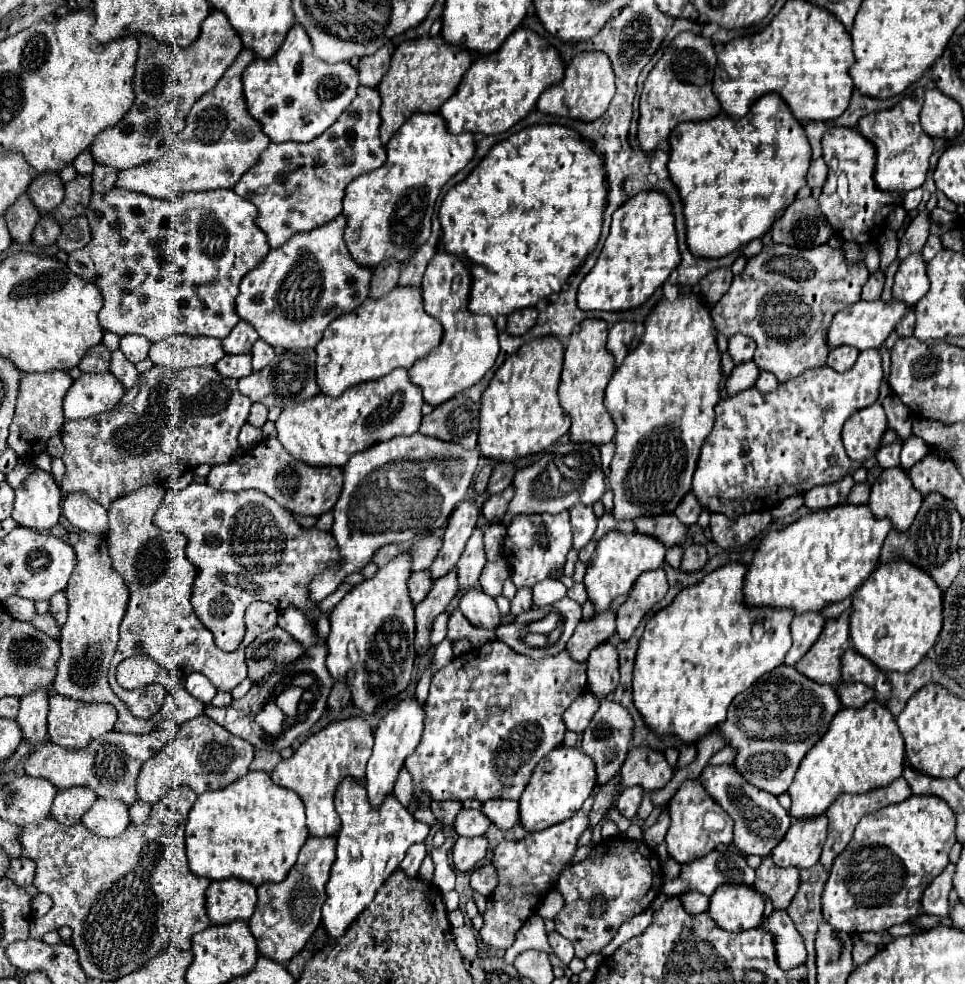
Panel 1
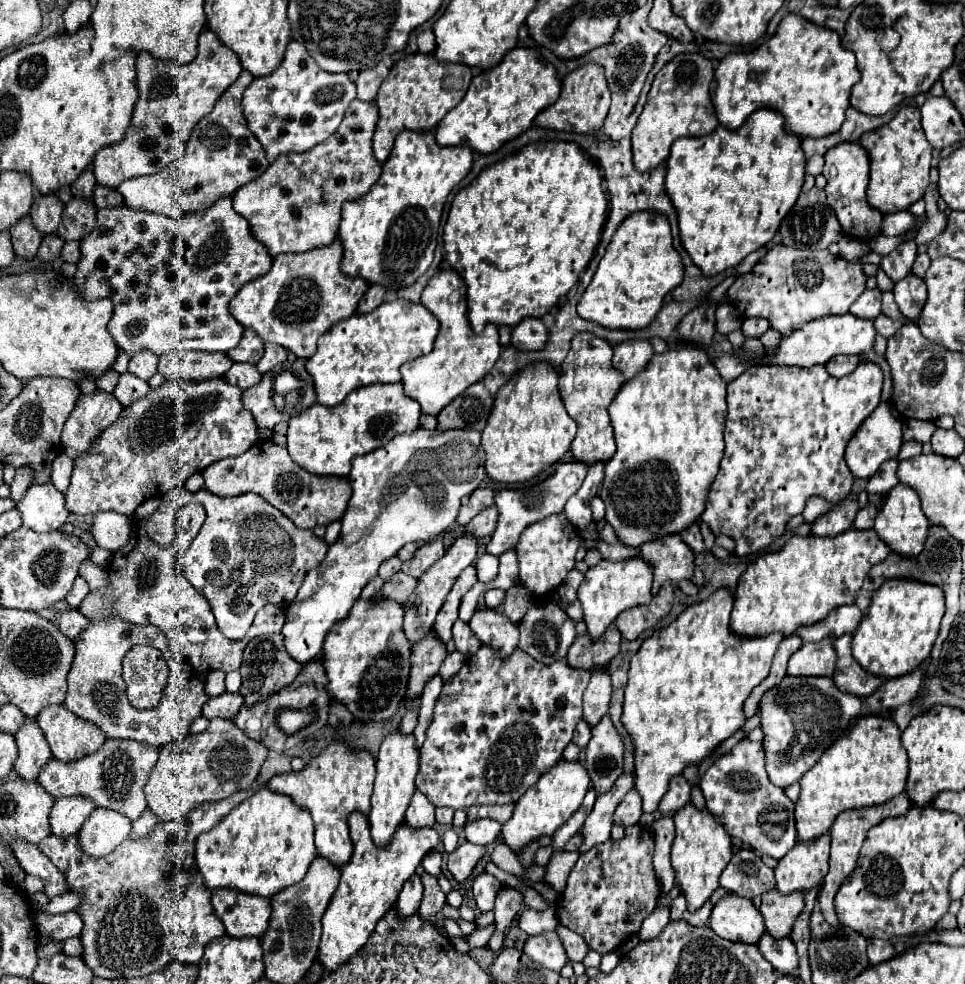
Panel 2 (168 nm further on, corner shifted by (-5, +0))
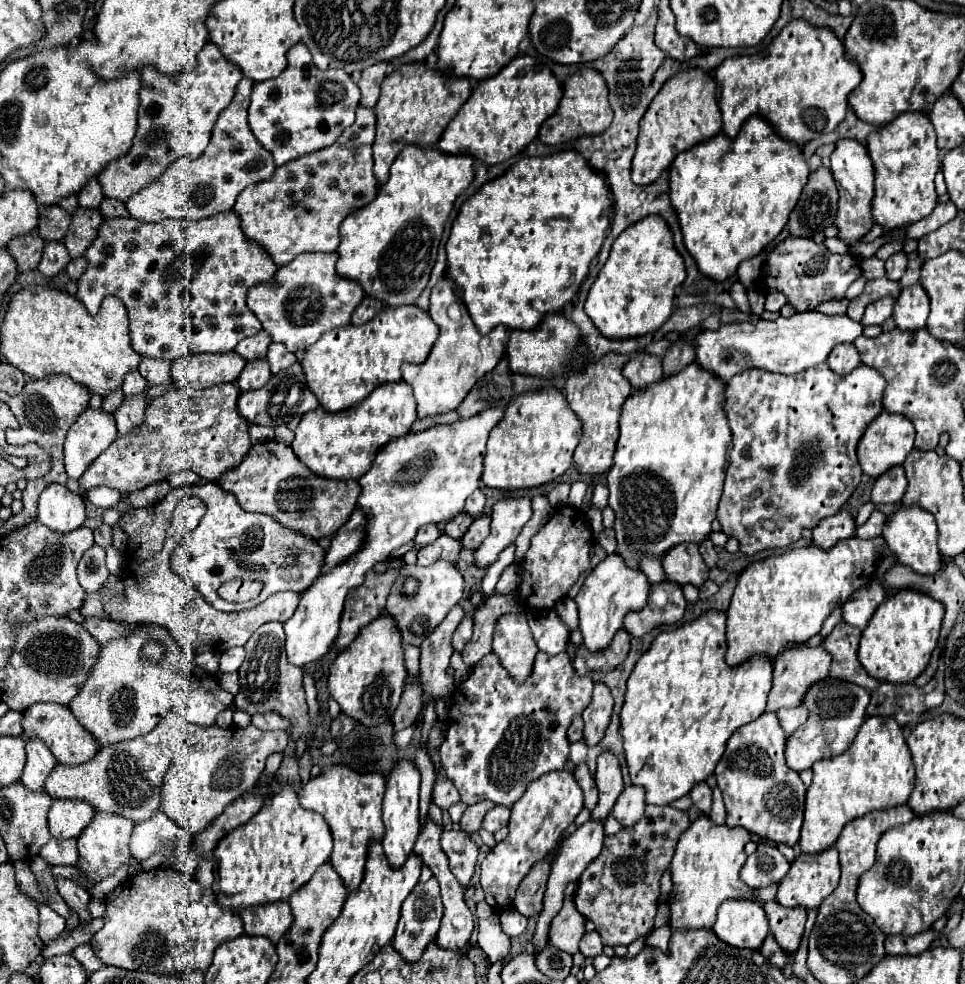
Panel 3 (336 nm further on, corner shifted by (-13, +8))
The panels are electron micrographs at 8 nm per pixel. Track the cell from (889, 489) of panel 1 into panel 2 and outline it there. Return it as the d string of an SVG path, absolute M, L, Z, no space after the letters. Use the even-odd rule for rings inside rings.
M898 483L886 497L884 503L876 515L876 523L874 529L878 531L878 535L888 543L888 547L892 551L898 551L900 555L916 555L922 551L924 547L924 539L926 539L926 531L928 531L930 523L928 517L924 515L922 507L920 507L920 497L912 491L912 487Z

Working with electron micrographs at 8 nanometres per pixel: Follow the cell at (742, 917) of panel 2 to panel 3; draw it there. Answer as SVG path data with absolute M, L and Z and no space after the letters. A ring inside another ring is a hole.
M728 901L720 905L714 933L720 941L738 949L760 949L768 935L768 919L756 901Z

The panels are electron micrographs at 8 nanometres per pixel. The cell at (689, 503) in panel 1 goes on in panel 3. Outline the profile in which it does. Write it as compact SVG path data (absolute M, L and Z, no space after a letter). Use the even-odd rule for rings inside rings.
M706 539L704 543L700 543L700 553L702 553L704 563L706 563L708 567L714 567L714 565L716 565L716 561L718 561L718 553L716 553L714 543L712 543L710 539Z

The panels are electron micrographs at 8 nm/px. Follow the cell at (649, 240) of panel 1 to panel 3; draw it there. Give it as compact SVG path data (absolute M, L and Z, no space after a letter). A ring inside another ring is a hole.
M650 215L622 231L612 247L608 263L596 277L588 299L586 315L606 339L630 339L658 331L674 311L676 287L686 279L686 267L672 243L668 223Z

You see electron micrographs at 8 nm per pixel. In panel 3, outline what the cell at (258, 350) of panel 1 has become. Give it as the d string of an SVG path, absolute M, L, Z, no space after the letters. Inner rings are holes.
M270 343L270 347L268 347L268 357L266 357L266 359L268 359L270 369L272 369L274 375L280 373L282 369L286 369L286 367L290 367L290 365L296 363L294 353L290 353L282 343Z

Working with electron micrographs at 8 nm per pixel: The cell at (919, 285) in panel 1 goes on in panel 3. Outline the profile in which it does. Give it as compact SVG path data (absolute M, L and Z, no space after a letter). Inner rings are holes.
M916 283L908 289L902 289L896 305L894 305L894 323L896 329L902 331L916 331L926 325L930 313L930 303L926 291Z

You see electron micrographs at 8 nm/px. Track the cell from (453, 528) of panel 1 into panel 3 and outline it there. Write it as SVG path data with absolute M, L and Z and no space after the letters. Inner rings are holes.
M436 561L434 565L422 567L422 565L402 565L400 567L400 577L398 581L392 585L390 595L386 599L386 611L396 619L396 625L402 633L402 639L410 645L420 645L428 633L432 633L442 619L446 617L446 613L460 601L462 597L462 587L464 587L464 579L460 575L460 571L456 569L456 565L452 563L444 563L444 561ZM404 577L414 577L418 581L418 591L412 597L404 597L402 595L402 585L404 585ZM414 619L422 619L424 621L424 635L416 635L412 631L412 623Z

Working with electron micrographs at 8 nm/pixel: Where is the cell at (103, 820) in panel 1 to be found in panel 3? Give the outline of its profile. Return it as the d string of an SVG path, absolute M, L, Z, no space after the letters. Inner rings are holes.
M96 813L90 821L90 825L80 833L78 837L78 863L76 869L80 871L82 877L86 877L92 883L98 883L110 875L116 873L122 865L130 861L130 833L132 833L134 823L130 819L122 819L118 815L106 815L106 813Z

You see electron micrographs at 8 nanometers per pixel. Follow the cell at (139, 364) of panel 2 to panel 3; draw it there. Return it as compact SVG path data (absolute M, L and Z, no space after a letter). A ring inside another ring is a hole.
M142 357L138 371L146 379L148 387L154 387L154 385L170 387L170 363L168 361L162 361L162 359L144 359Z

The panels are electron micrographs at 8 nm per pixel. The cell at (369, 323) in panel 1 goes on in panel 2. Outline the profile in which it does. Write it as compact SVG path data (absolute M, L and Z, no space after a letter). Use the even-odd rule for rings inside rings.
M406 299L386 301L372 313L354 313L352 317L334 323L332 329L320 337L318 351L306 365L314 379L320 405L338 405L350 391L362 385L400 381L400 367L414 357L430 353L438 329L438 319L422 303Z

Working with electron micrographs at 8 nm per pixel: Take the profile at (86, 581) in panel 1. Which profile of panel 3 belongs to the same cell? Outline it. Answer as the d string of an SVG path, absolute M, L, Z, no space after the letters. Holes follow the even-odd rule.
M144 625L122 639L102 645L86 687L82 687L70 703L70 709L80 725L100 747L146 735L170 709L176 709L190 723L210 727L214 725L216 715L226 707L230 707L228 693L212 675L208 677L206 671L200 669L160 625ZM148 641L158 641L164 647L164 659L158 665L140 659L142 647Z

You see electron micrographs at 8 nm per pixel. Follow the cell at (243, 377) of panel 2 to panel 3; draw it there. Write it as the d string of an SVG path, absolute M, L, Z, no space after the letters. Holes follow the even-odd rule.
M258 359L256 363L246 363L240 379L236 381L236 385L240 387L240 391L252 391L252 389L260 389L270 381L272 373L268 367L266 359Z

